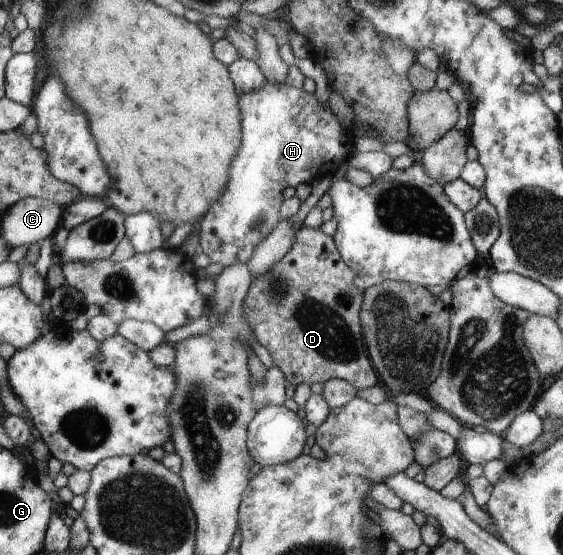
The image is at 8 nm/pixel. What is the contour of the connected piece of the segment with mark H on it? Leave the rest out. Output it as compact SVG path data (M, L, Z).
M290 66L288 71L284 83L265 81L260 89L240 94L242 144L236 158L232 158L232 170L228 170L228 188L216 202L212 202L211 209L204 214L200 222L200 232L198 232L202 252L210 258L210 262L222 263L225 268L250 262L256 246L262 244L268 238L268 234L276 228L280 220L278 208L282 204L284 188L311 183L326 172L334 177L338 166L354 156L352 146L354 137L348 138L344 126L329 108L329 104L320 103L315 94L308 94L302 88L304 74L300 67Z

